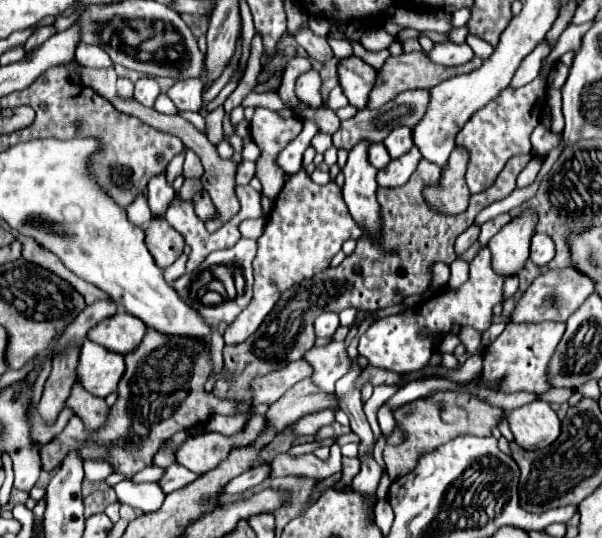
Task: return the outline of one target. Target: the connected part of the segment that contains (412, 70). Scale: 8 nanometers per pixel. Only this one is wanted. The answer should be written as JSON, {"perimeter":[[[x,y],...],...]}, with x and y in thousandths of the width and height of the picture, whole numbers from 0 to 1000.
{"perimeter":[[[691,95],[691,99],[668,99],[661,106],[645,106],[638,125],[628,132],[628,147],[625,147],[625,158],[615,173],[615,188],[611,188],[611,199],[615,203],[628,203],[635,199],[638,191],[651,188],[658,177],[664,177],[668,169],[678,169],[678,165],[714,165],[721,162],[724,154],[738,151],[738,147],[748,147],[754,139],[771,139],[771,136],[781,136],[787,128],[794,128],[801,121],[801,110],[787,106],[781,117],[771,117],[771,121],[761,121],[761,125],[734,125],[721,113],[711,110],[711,102],[704,95]]]}

